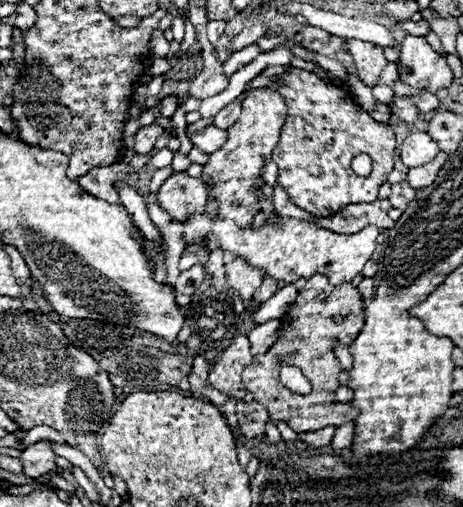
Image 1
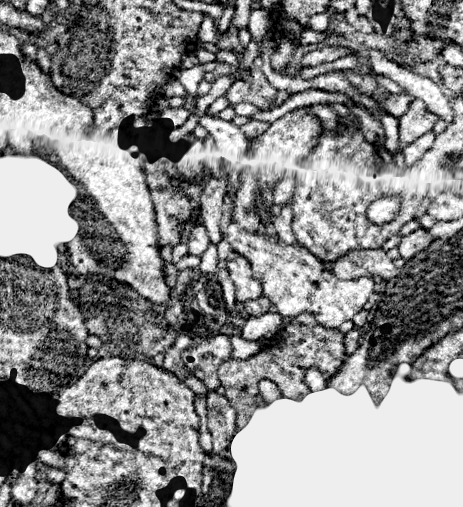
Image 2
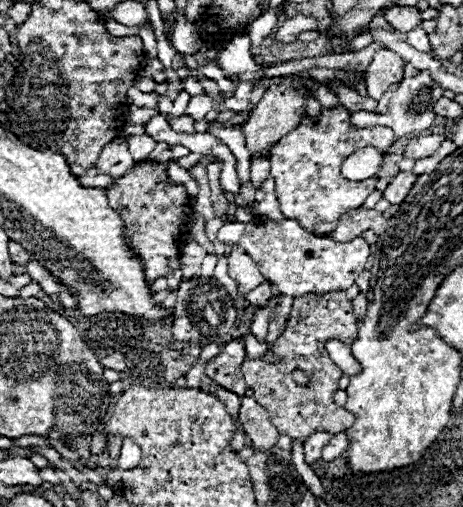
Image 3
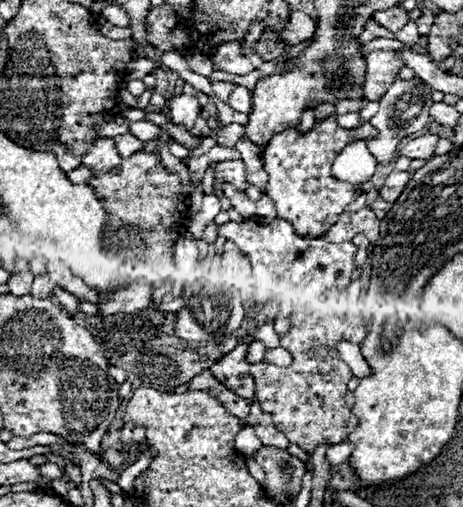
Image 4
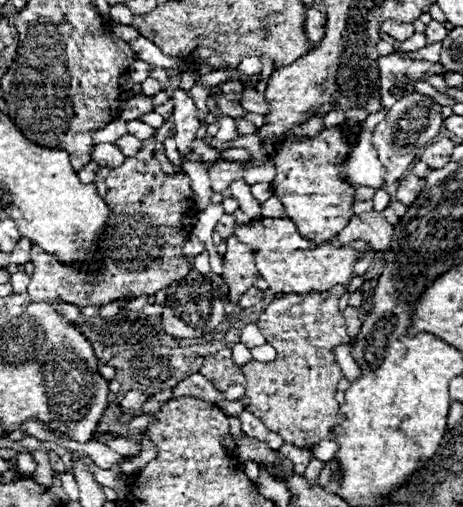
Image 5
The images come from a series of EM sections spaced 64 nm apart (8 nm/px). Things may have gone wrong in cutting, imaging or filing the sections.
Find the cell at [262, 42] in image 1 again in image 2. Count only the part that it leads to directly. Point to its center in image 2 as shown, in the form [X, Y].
[335, 82]

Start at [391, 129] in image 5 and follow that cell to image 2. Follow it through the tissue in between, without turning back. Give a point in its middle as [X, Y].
[459, 145]

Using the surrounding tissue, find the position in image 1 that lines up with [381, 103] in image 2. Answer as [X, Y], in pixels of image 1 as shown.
[327, 54]

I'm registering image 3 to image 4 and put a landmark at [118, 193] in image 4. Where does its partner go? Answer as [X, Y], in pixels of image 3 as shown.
[127, 194]

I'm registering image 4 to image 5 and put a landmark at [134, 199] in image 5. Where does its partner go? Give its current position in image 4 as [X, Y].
[126, 196]

